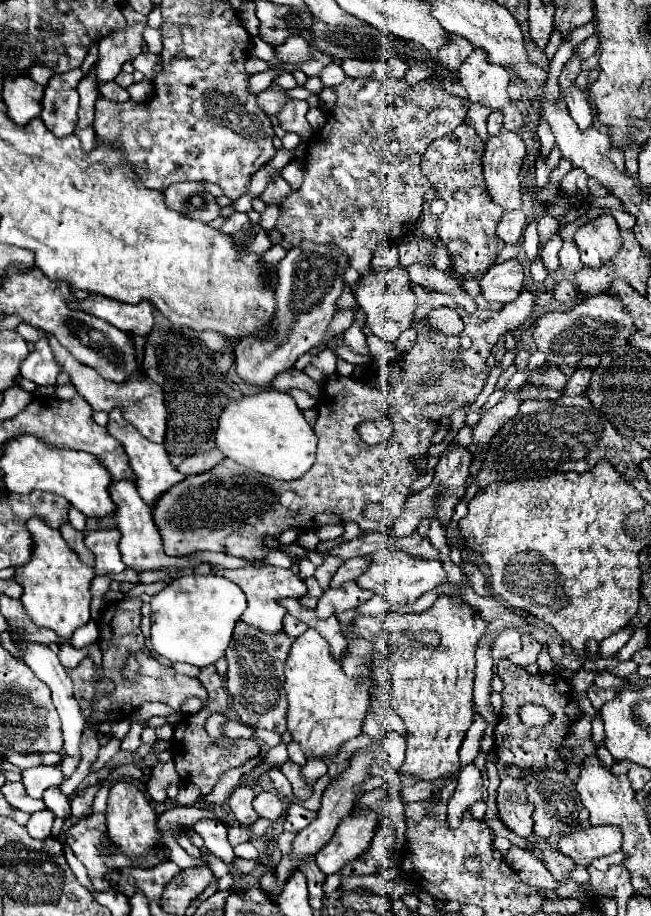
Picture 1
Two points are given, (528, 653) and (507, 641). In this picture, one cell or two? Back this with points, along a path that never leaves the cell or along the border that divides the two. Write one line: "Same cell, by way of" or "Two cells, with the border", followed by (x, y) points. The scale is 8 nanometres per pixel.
Two cells, with the border (509, 659), (510, 656), (513, 656), (516, 652), (520, 651), (521, 633)

